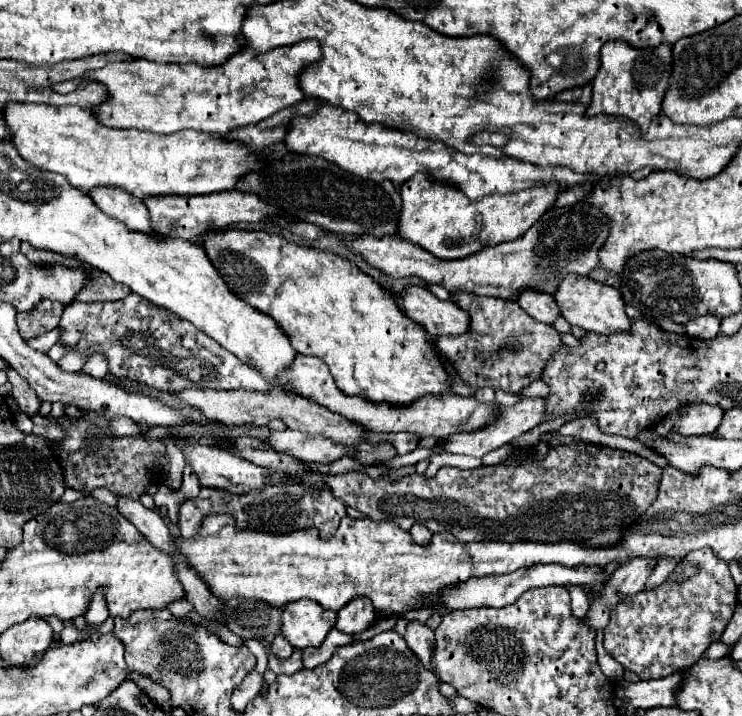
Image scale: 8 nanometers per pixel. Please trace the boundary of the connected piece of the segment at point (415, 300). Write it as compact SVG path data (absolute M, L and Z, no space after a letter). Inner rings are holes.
M409 286L405 288L405 292L401 294L401 310L417 324L421 324L429 336L437 338L437 336L461 336L463 332L467 332L471 320L469 314L465 314L465 310L461 310L453 300L439 300L435 298L427 288L423 286Z

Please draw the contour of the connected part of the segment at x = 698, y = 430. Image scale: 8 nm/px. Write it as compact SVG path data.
M689 404L689 408L683 410L685 414L681 420L673 426L675 432L683 436L701 436L701 434L713 434L719 424L721 416L725 414L723 408L717 408L717 404Z

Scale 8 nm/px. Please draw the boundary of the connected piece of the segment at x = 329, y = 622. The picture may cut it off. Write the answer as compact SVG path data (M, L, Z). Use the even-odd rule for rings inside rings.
M309 598L289 602L281 608L281 636L299 650L319 646L335 626L335 616L333 610L323 610Z

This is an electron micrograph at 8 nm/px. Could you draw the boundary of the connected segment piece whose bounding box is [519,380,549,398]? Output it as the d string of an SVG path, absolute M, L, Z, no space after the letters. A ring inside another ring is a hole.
M537 380L537 382L533 382L531 386L529 386L529 390L525 390L525 392L521 392L519 396L523 398L523 396L547 396L549 394L549 386L543 382L543 380Z

